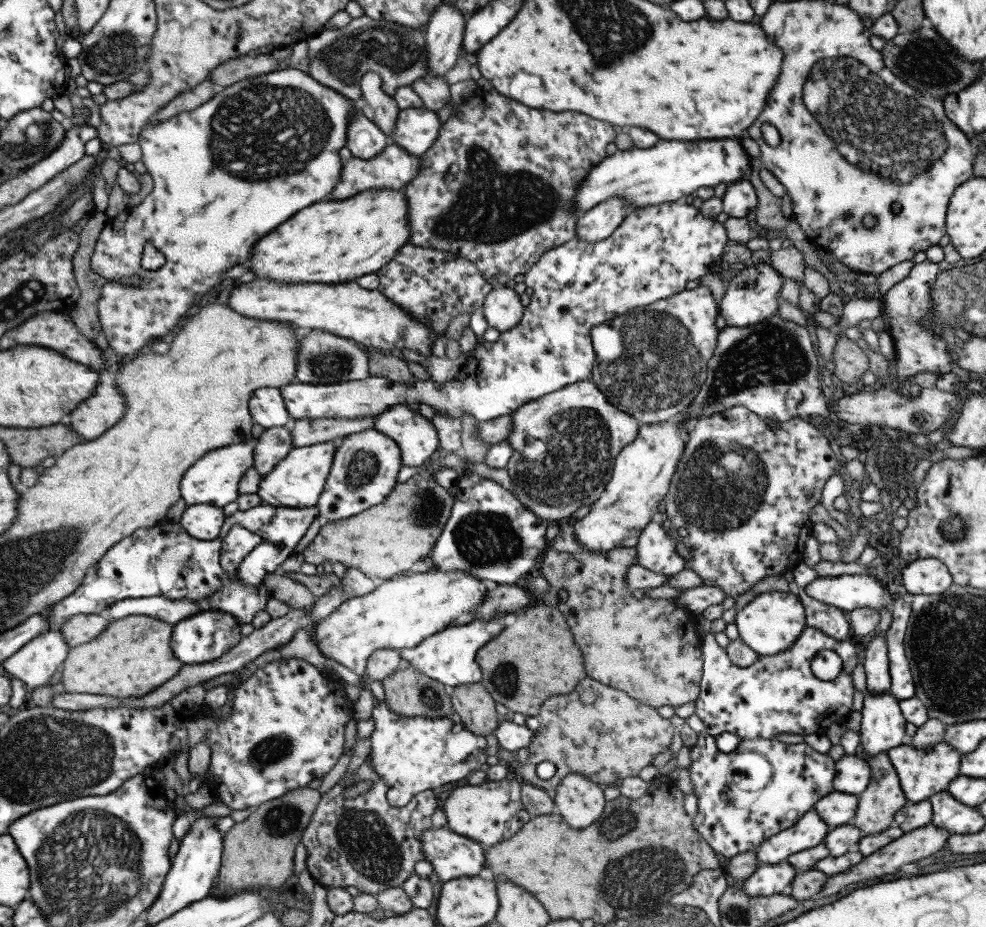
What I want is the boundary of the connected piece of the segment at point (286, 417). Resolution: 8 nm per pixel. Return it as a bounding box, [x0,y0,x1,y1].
[249,387,292,429]

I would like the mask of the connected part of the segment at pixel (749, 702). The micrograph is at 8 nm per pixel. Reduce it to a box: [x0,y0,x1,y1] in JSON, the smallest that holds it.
[695,626,860,739]

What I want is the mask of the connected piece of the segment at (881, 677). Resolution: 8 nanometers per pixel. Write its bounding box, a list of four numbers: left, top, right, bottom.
[864,634,891,694]

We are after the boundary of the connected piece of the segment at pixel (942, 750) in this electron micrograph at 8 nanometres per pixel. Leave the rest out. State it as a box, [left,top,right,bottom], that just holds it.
[886,740,963,803]

